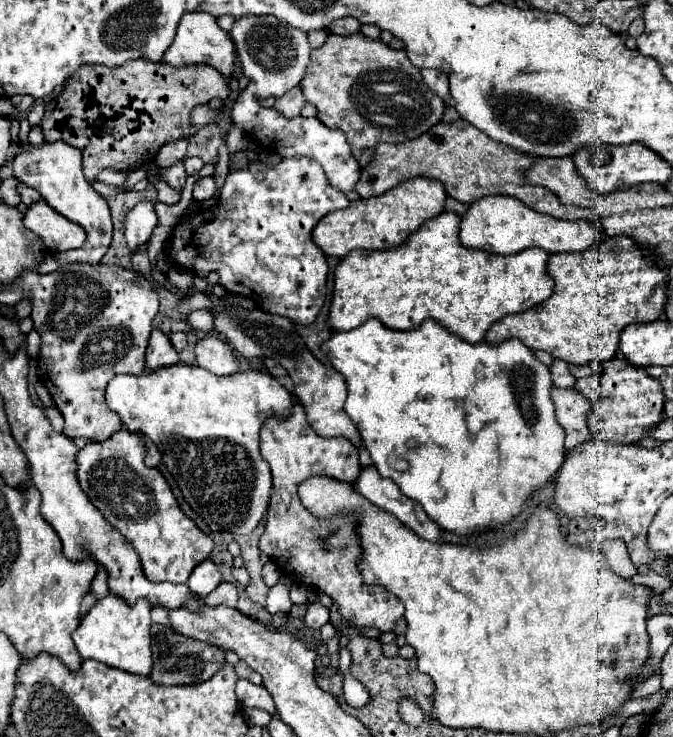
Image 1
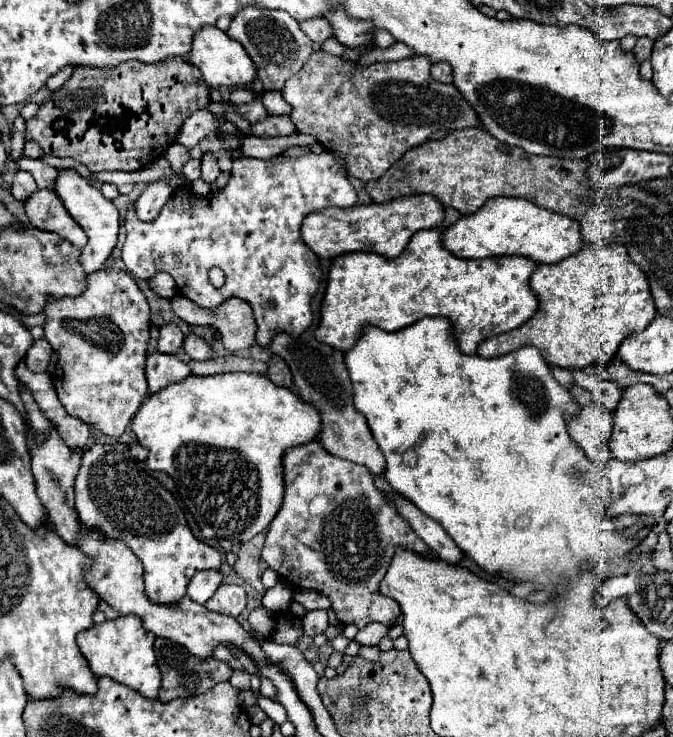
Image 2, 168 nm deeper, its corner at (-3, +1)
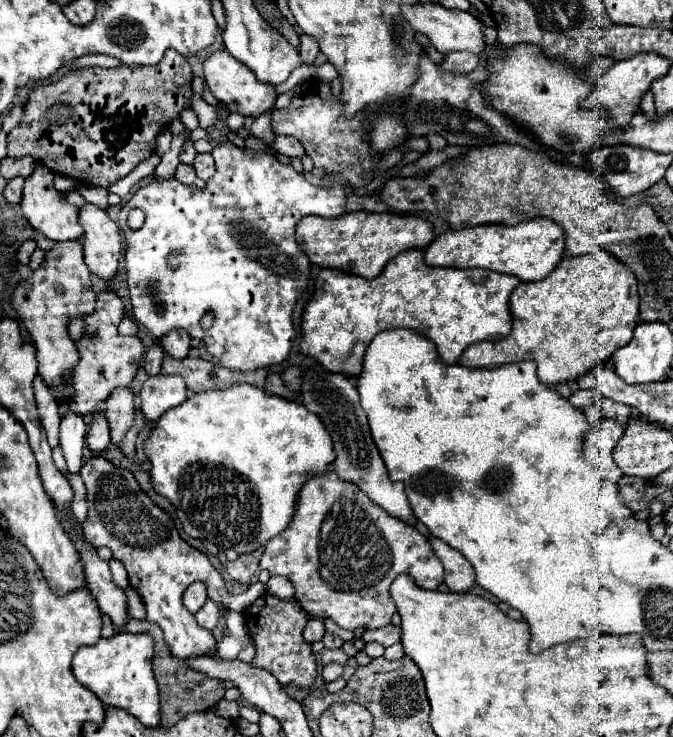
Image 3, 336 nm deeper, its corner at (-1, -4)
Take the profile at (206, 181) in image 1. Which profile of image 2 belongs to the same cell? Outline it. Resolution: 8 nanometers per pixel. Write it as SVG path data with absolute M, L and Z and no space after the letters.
M203 154L203 158L201 158L201 178L203 178L207 184L213 184L217 176L219 176L217 158L215 158L213 154Z

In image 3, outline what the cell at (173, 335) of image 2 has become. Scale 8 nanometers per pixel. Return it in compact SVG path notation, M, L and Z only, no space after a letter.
M155 341L147 353L145 353L145 361L143 361L143 367L149 375L157 375L161 371L161 365L163 365L163 355L165 355L165 349L161 345L161 341Z

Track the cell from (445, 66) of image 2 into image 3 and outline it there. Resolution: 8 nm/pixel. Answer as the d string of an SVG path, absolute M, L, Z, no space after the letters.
M449 53L441 63L439 69L447 73L471 73L479 63L479 59L471 53Z

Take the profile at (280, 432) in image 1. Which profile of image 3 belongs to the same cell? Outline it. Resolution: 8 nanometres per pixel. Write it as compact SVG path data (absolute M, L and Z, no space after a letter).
M327 469L325 473L317 473L317 475L309 475L305 479L305 485L301 487L301 493L297 497L297 505L295 505L295 513L287 525L285 531L281 531L281 535L269 539L269 543L265 545L265 551L263 551L263 557L261 557L261 569L267 569L271 575L283 575L291 581L291 585L295 587L295 599L301 603L301 607L311 613L313 617L331 617L339 627L347 629L347 631L355 631L355 629L379 629L379 627L385 627L391 623L391 617L395 615L395 603L391 601L389 597L389 585L393 583L393 579L399 575L399 573L409 573L415 583L423 589L437 589L441 583L443 583L443 565L441 561L437 559L437 555L433 553L429 541L409 523L397 519L397 517L389 517L389 513L385 513L379 505L373 505L373 501L369 501L369 497L365 497L365 493L361 493L361 489L357 489L357 485L349 483L349 481L341 481L337 477L337 473L333 473L333 469Z

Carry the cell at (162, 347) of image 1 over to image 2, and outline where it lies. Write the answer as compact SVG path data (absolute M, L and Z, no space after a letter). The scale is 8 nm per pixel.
M153 352L147 358L145 376L147 376L147 384L149 384L149 394L155 394L155 392L167 388L169 384L177 384L177 382L185 380L189 374L191 374L189 366L181 360L177 360L175 356L159 356L159 352Z

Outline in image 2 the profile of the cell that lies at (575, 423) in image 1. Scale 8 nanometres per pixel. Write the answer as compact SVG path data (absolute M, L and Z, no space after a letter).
M589 404L581 408L581 416L569 420L569 434L585 452L585 456L597 466L605 466L611 460L609 438L613 430L613 412L605 406Z

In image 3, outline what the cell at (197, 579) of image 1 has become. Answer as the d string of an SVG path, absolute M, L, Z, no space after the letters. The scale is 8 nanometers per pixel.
M197 581L197 583L187 587L187 591L183 595L183 605L191 613L197 613L203 607L205 601L207 601L207 589L205 589L205 585L201 585L201 581Z

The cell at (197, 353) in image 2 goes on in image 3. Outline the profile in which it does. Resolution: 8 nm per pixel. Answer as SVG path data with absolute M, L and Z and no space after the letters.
M169 331L161 339L161 343L163 343L165 351L175 359L185 359L191 349L191 337L185 331Z

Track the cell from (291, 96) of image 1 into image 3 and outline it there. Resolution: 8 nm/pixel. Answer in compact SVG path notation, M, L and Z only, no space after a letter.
M277 135L275 137L273 149L277 153L287 155L287 157L301 157L305 153L305 149L299 145L299 141L295 137L285 137L285 135Z

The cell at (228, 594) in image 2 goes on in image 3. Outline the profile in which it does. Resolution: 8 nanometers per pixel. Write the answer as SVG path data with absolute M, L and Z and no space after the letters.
M207 601L207 603L203 605L203 609L199 609L199 611L195 613L197 623L199 623L201 627L209 629L209 631L217 627L217 623L221 621L221 617L223 617L223 609L221 609L215 601Z

